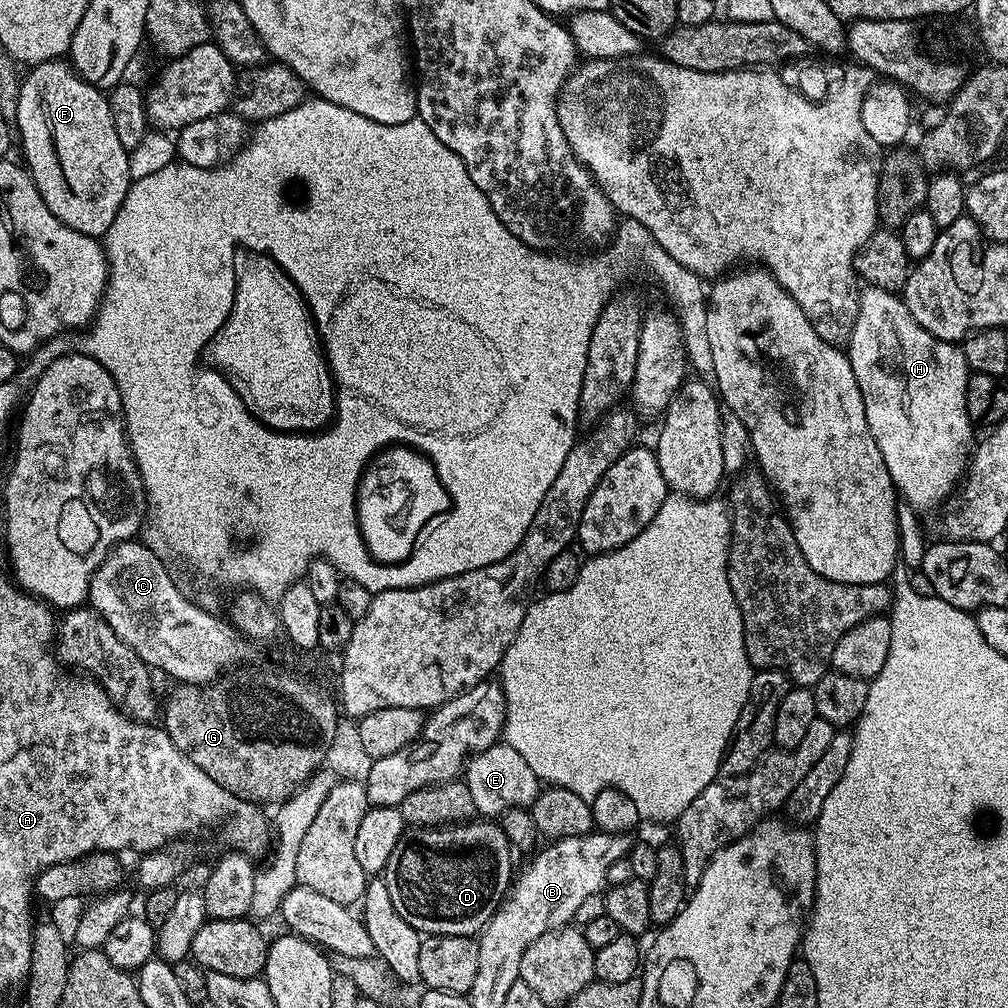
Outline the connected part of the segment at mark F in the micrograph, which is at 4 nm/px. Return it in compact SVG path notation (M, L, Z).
M60 58L35 65L29 72L32 73L28 77L23 77L14 113L19 135L20 132L24 135L24 144L28 147L28 173L46 206L66 227L87 236L103 237L110 230L130 187L129 153L122 142L118 142L108 97L101 89L83 80L71 63Z

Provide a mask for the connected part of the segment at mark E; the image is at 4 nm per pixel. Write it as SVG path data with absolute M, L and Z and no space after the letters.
M507 742L491 744L490 747L469 755L462 773L462 780L468 785L470 798L476 806L477 813L484 818L496 818L513 810L531 809L542 791L542 782L534 774L534 770L530 770L530 766L526 766L526 758L522 758L518 754L518 750L514 750L514 746L510 746Z

